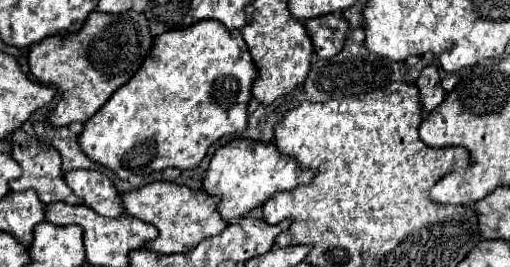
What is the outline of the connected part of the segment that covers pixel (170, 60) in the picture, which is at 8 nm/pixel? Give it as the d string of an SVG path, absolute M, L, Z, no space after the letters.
M200 20L184 30L160 34L154 38L150 56L138 68L138 76L126 88L118 88L110 104L94 120L86 120L78 136L80 148L92 162L110 168L122 180L166 168L196 168L216 140L246 128L246 108L254 78L256 66L240 30L228 30L218 20Z

